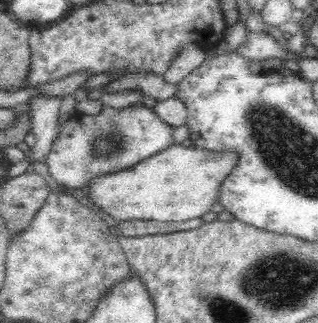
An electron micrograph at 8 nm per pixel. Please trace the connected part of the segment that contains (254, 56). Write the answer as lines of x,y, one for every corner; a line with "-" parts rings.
264,30
248,32
247,41
236,51
250,62
278,58
287,60
287,51
283,50
272,35

